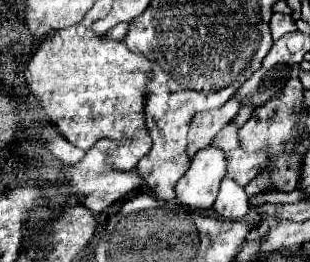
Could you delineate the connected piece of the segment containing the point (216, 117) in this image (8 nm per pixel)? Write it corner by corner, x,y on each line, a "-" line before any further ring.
235,94
223,108
195,114
193,116
193,122
191,122
191,130
189,130
189,144
187,144
189,156
193,156
197,150
209,146
211,140
215,138
215,134
237,116
239,108
245,102
247,100
243,96

